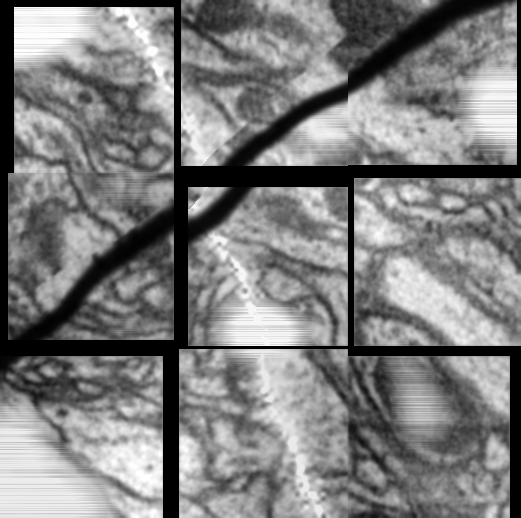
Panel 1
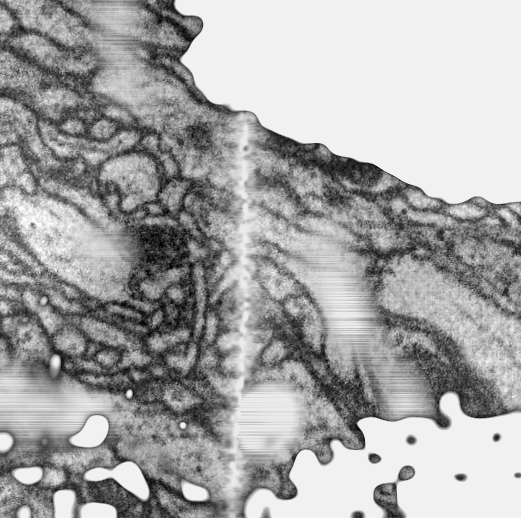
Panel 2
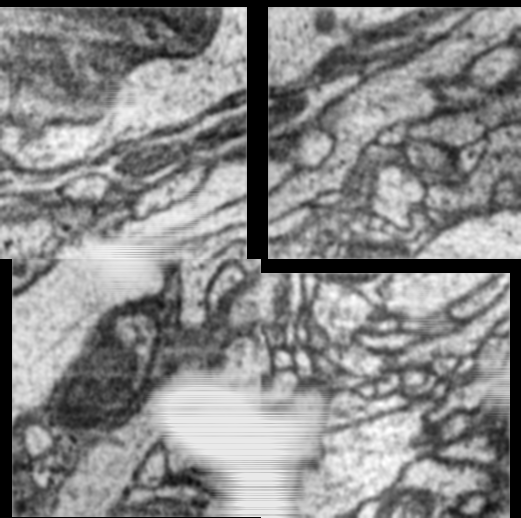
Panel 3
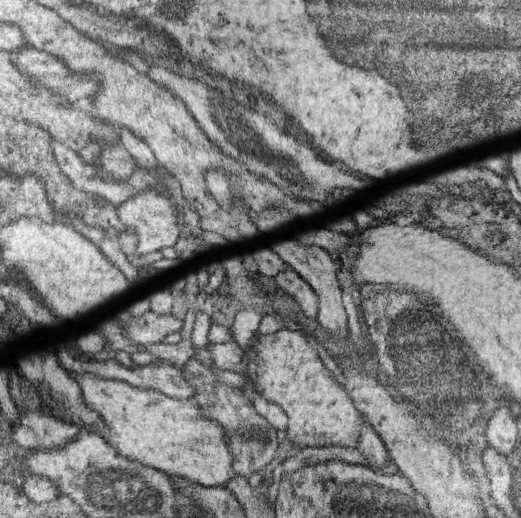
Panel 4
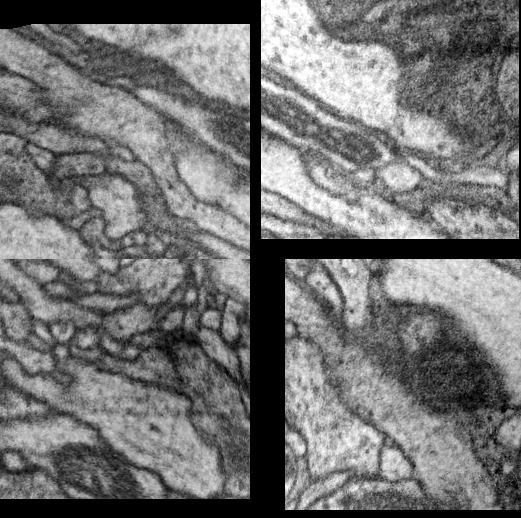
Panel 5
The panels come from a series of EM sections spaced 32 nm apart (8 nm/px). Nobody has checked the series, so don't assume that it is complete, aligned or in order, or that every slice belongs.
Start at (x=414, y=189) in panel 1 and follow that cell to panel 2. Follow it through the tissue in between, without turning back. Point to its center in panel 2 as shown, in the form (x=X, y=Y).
(x=420, y=199)

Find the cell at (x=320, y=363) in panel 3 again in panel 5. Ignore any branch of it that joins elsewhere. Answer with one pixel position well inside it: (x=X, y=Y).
(x=172, y=321)

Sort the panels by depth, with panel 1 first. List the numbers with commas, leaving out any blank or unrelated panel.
1, 2, 4, 3, 5

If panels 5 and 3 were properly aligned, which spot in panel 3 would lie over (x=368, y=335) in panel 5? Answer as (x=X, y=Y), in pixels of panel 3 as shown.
(x=182, y=330)

